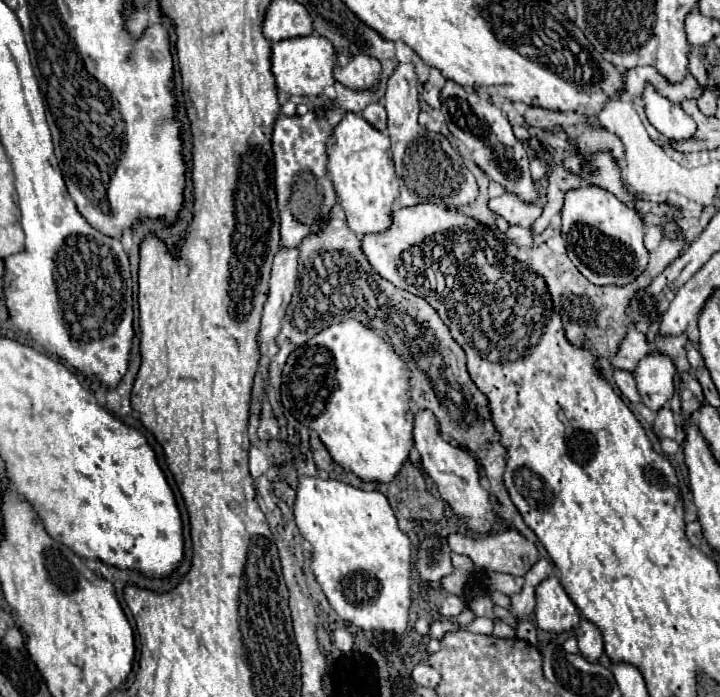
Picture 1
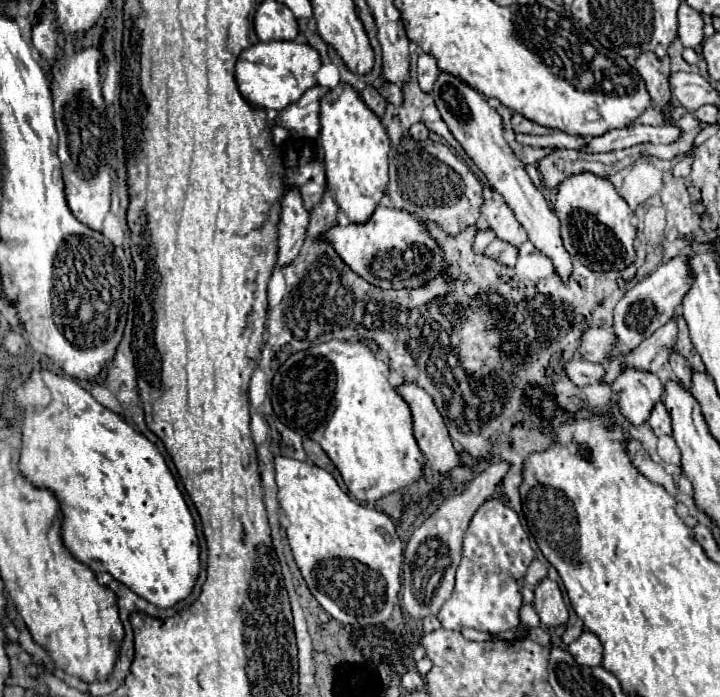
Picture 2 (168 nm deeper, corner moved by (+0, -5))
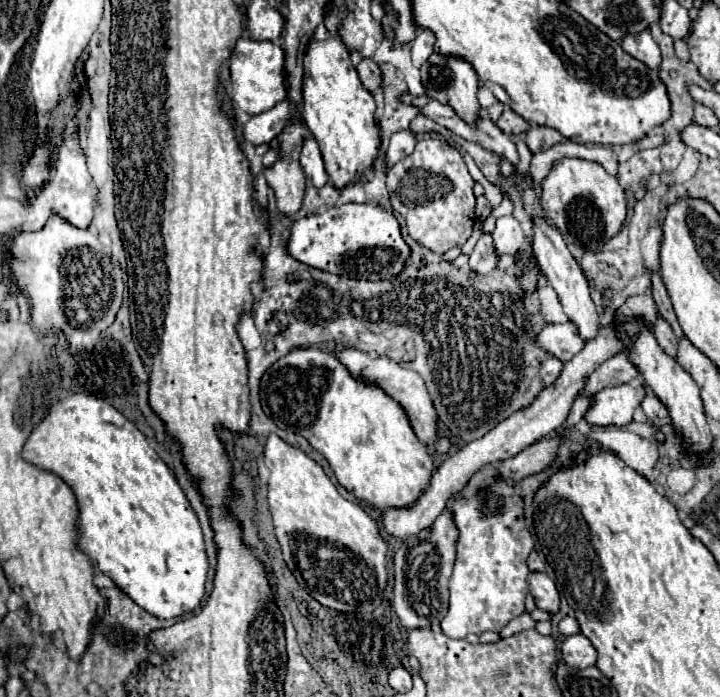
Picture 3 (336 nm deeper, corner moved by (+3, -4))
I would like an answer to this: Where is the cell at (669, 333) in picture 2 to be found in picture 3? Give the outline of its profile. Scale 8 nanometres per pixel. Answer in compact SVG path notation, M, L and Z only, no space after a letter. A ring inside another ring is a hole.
M619 352L613 358L609 358L607 362L603 362L587 380L585 386L581 388L581 396L595 396L597 392L605 390L605 388L613 388L613 386L621 386L627 384L631 378L639 376L637 368L633 368L633 364L629 364L627 352Z

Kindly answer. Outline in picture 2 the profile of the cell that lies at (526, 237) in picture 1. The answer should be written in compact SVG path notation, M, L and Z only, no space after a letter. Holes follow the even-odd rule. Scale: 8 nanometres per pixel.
M494 239L486 251L484 251L488 257L494 257L496 261L504 263L504 265L516 265L516 259L518 259L518 249L508 243L508 241L502 241L502 239Z

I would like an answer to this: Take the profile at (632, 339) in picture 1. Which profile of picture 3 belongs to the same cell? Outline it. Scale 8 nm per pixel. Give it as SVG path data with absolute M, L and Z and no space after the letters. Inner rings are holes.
M573 322L543 326L535 338L535 344L557 356L561 362L571 360L585 346L585 342L577 336L577 328L573 328Z

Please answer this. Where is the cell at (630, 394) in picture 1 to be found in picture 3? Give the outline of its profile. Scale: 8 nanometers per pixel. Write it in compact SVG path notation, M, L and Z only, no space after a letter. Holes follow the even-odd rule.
M547 356L547 358L543 360L543 364L541 364L541 370L539 370L541 382L543 382L545 386L547 386L547 384L553 384L553 380L557 380L561 368L563 368L563 362L561 362L561 360L557 360L555 356Z

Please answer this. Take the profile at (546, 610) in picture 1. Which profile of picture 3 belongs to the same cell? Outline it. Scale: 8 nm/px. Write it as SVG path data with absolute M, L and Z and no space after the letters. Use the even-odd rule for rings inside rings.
M531 572L529 576L529 592L535 598L537 608L555 614L559 610L559 592L553 580L545 572Z

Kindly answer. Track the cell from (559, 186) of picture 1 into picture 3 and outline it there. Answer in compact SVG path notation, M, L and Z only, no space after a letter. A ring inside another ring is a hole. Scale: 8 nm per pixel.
M531 126L525 132L525 142L527 142L531 152L539 152L539 150L545 150L545 148L557 144L557 142L563 142L563 136L557 130L553 130L553 128Z

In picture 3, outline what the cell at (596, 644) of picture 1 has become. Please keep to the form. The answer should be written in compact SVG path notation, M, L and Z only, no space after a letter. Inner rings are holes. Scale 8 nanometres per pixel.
M575 634L563 640L561 660L571 668L589 668L597 662L597 650L583 634Z

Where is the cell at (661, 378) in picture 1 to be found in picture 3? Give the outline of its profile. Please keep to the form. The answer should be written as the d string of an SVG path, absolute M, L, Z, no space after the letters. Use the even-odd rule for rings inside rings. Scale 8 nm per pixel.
M629 384L607 388L593 396L593 406L589 406L585 420L595 426L625 426L633 420L633 410L641 404L643 390Z

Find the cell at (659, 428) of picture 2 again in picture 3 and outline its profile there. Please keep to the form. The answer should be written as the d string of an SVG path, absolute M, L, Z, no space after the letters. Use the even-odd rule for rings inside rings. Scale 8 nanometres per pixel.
M649 390L647 394L645 394L645 398L643 398L643 402L641 402L641 408L645 410L645 414L651 418L651 422L653 424L657 424L657 426L661 426L661 424L665 424L665 422L669 422L669 410L665 408L665 404Z

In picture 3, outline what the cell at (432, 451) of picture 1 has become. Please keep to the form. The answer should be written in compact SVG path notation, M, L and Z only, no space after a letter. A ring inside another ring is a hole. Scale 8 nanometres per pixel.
M339 348L339 350L333 350L333 354L337 356L337 360L349 370L349 374L357 380L363 380L365 384L371 384L371 386L379 386L381 390L385 390L387 396L391 396L407 414L409 422L411 422L411 428L413 432L417 434L417 438L423 442L423 444L433 444L433 440L437 438L437 430L435 430L435 424L437 424L437 414L435 414L435 408L433 408L433 402L429 400L429 394L427 394L427 388L425 388L425 382L421 380L421 376L417 376L417 372L413 370L407 370L403 366L399 366L397 362L393 362L391 358L387 356L369 356L367 352L361 352L357 348Z

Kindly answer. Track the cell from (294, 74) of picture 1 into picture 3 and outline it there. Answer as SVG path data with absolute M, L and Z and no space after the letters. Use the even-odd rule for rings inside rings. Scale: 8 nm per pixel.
M241 36L229 58L229 88L233 90L233 102L247 114L261 114L273 108L273 104L285 100L285 88L281 88L281 72L285 62L285 52L281 46L271 42L257 42Z

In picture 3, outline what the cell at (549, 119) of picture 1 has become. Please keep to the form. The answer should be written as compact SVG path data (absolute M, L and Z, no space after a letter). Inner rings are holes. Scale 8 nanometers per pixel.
M505 106L501 118L499 118L495 124L497 124L497 128L499 128L501 132L505 132L505 134L509 134L509 136L511 136L511 134L523 134L523 132L527 132L527 128L529 128L529 122L523 120L519 114L515 114L509 106Z

